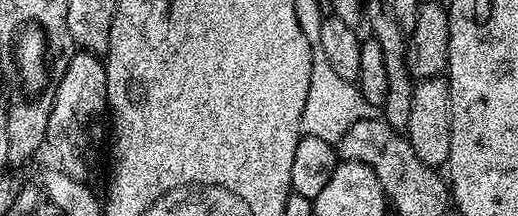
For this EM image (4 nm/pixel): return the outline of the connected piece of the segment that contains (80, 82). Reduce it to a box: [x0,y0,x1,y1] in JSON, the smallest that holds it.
[45,52,109,182]

